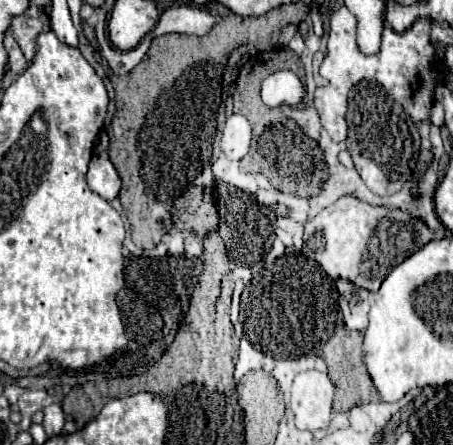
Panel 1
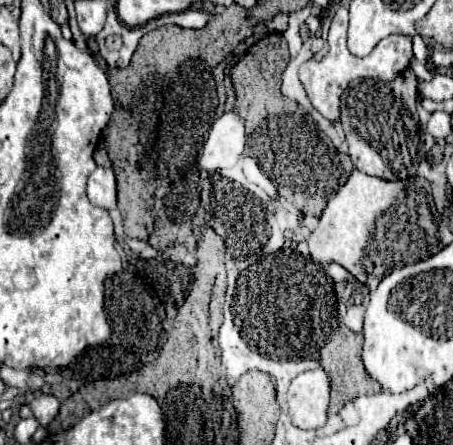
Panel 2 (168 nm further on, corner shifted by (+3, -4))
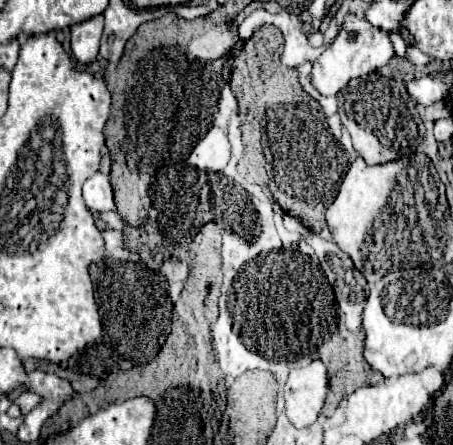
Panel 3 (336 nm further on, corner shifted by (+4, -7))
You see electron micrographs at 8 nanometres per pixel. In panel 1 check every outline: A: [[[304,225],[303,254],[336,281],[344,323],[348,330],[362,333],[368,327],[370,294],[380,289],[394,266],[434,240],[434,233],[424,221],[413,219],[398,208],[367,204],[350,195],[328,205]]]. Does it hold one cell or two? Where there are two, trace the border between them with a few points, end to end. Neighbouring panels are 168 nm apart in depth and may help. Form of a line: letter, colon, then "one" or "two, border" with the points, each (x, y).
A: two, border (336, 282), (340, 278), (344, 278), (363, 288), (369, 294)

